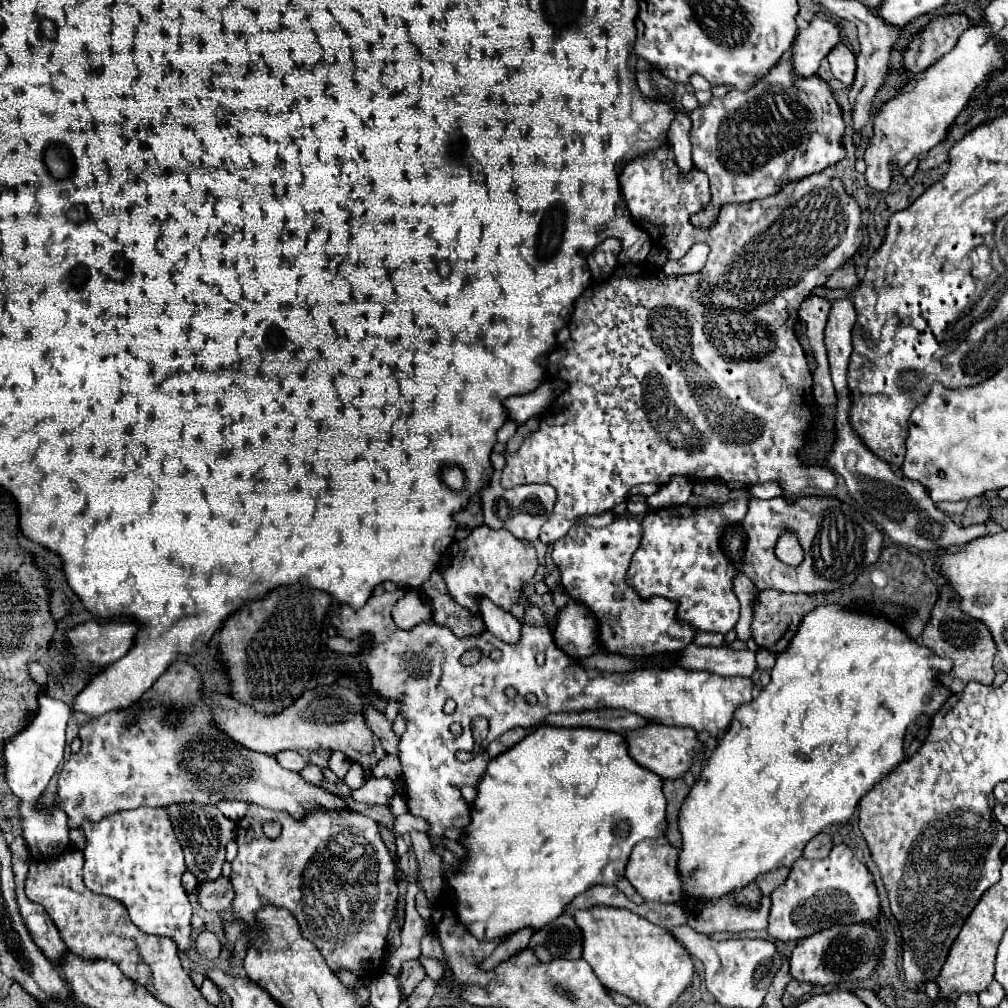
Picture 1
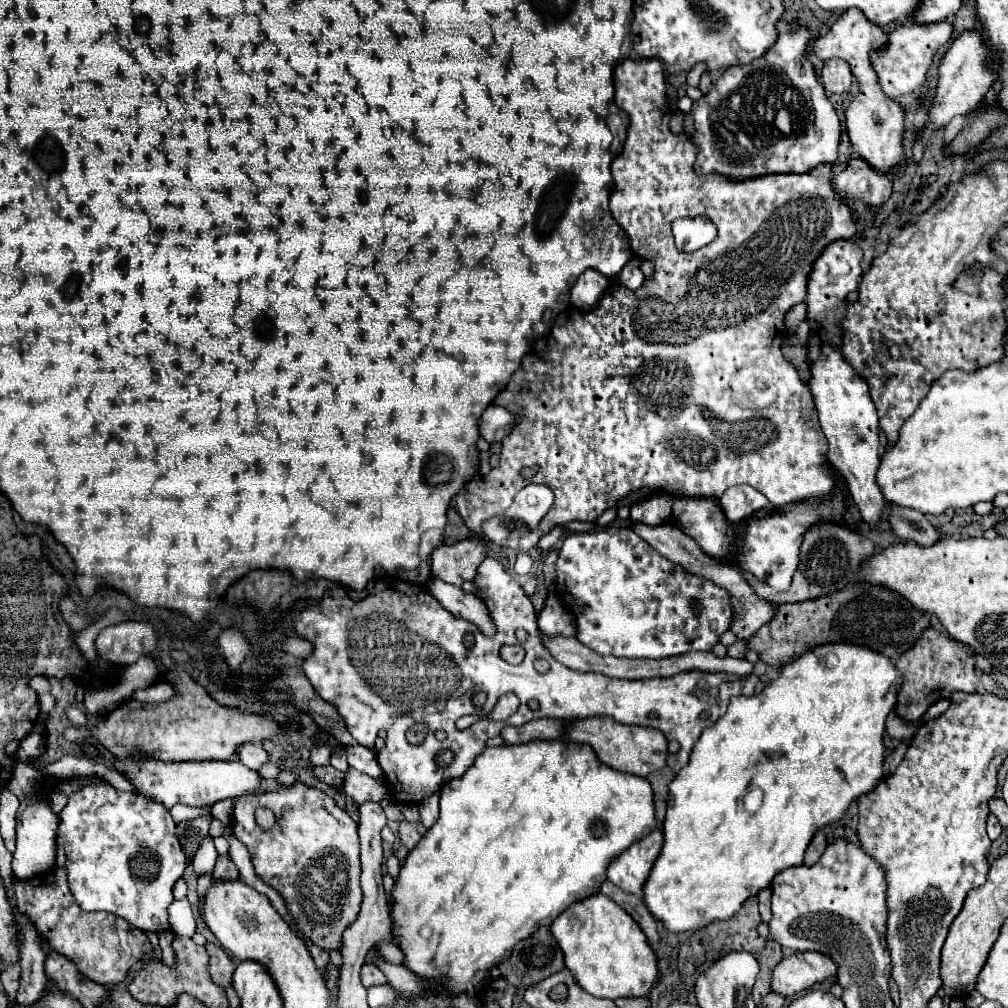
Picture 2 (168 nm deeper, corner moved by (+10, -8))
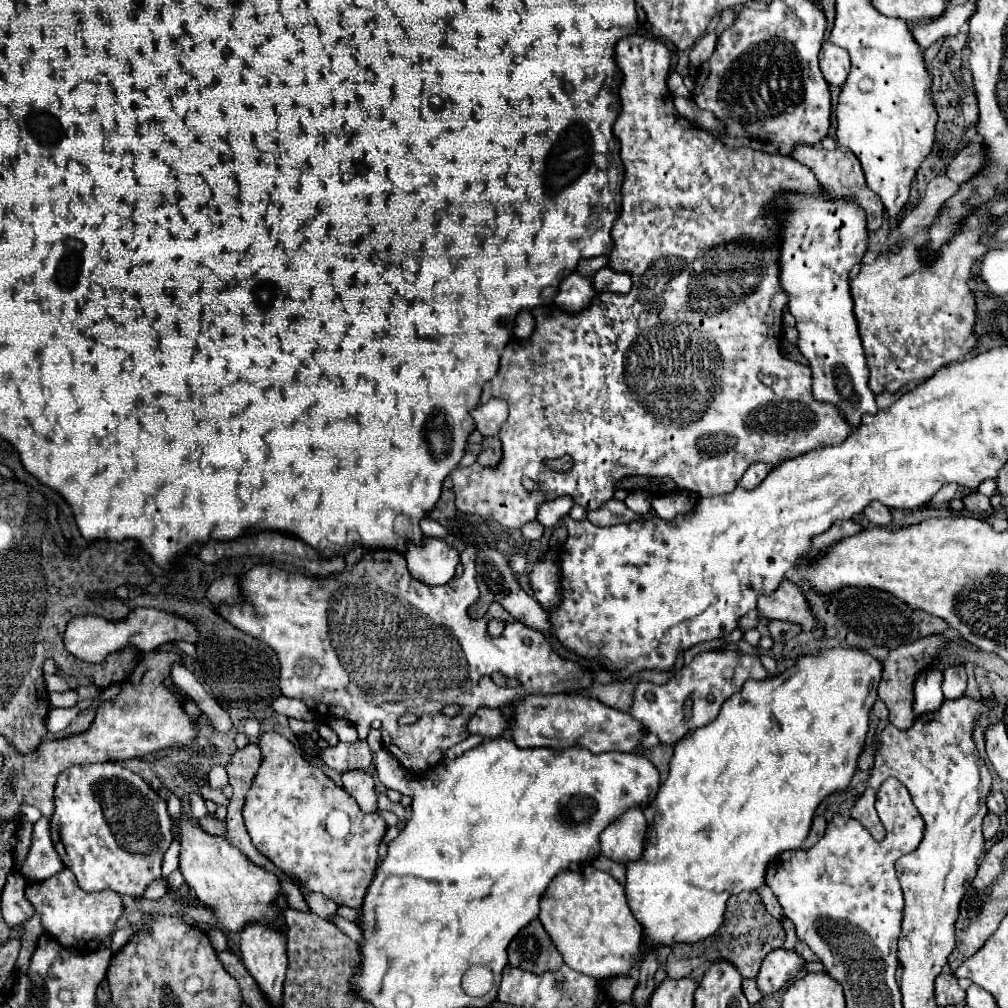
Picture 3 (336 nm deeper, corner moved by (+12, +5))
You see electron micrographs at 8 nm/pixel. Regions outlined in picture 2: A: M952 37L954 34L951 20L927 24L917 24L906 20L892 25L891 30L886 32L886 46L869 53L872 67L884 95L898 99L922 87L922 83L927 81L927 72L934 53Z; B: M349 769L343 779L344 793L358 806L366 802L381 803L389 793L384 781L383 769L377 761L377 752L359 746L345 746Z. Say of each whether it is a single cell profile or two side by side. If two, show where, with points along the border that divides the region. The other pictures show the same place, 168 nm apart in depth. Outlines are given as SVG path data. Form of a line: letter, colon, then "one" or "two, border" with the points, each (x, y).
A: one
B: two, border (350, 767), (352, 766), (383, 781)

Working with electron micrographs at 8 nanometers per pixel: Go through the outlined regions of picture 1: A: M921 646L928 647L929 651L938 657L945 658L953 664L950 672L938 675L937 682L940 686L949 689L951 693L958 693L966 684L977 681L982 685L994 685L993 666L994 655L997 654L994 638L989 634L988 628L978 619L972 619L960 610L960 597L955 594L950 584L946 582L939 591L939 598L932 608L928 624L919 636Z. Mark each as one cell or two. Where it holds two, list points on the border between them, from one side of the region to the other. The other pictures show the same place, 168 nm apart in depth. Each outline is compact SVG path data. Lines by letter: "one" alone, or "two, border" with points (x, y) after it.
A: one

